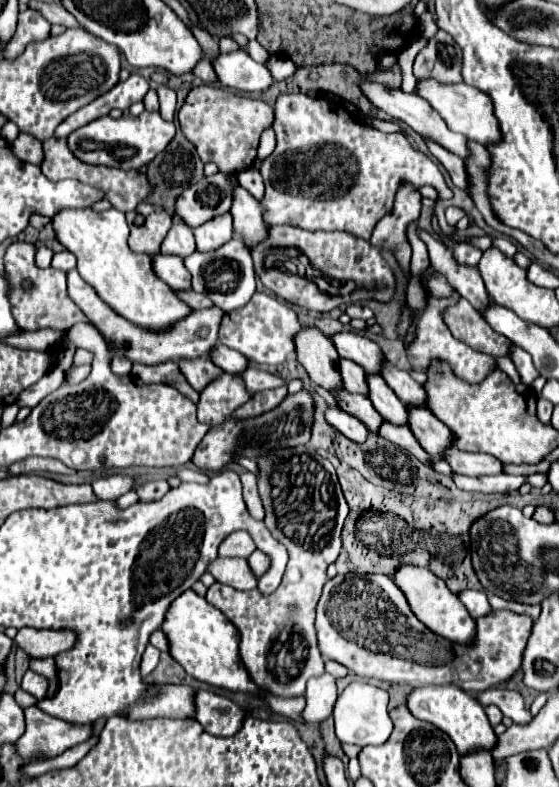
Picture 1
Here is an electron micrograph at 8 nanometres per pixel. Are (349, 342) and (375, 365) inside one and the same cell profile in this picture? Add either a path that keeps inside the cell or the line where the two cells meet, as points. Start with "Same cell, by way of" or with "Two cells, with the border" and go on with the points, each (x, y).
Same cell, by way of (369, 363)

